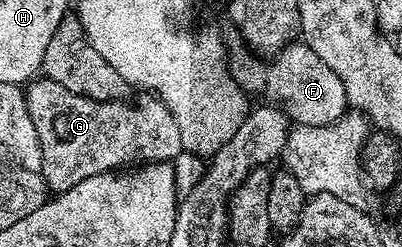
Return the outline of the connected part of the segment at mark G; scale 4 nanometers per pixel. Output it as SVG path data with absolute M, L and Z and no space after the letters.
M34 79L28 82L24 94L31 123L35 123L35 135L39 135L39 172L45 180L46 190L54 194L75 187L75 183L83 183L83 179L91 179L91 175L117 171L122 167L133 167L138 163L169 163L174 160L172 157L182 156L179 123L175 123L167 106L156 95L141 95L143 97L134 105L128 105L128 100L125 99L96 101L83 95L75 95L67 91L67 87L59 87L59 83L48 79Z

